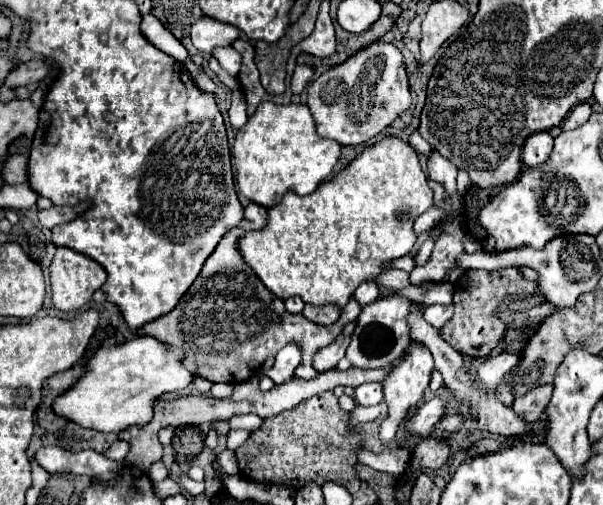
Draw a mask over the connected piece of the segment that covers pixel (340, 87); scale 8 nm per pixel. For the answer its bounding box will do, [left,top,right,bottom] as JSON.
[307,42,411,146]

